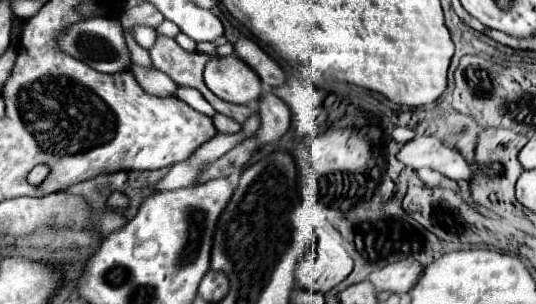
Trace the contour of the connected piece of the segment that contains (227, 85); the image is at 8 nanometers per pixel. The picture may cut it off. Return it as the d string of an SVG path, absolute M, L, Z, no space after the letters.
M214 55L204 69L206 87L220 99L236 105L254 105L260 95L260 77L236 55Z

